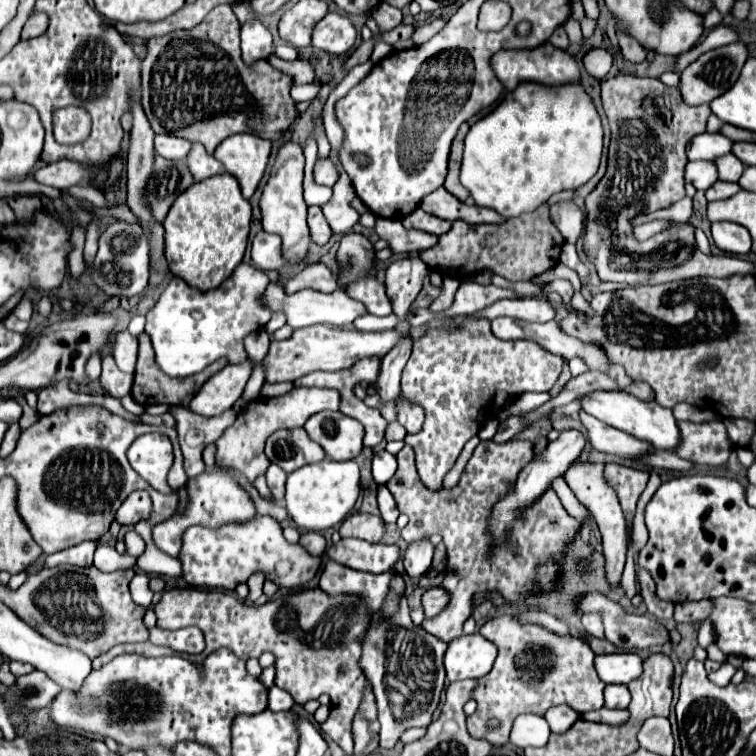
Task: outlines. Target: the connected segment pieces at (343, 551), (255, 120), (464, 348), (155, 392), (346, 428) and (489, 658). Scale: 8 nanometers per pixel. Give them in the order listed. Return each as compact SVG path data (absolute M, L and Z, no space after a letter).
M340 539L328 549L326 557L352 569L384 573L400 559L400 549L396 545L370 543L362 539Z
M218 5L214 7L206 19L202 23L198 23L196 27L188 29L188 31L174 31L172 35L164 35L164 37L152 37L148 39L148 53L142 61L142 103L144 103L144 111L148 115L148 121L154 129L154 133L164 133L164 135L176 135L176 137L184 137L192 143L202 143L206 147L208 153L214 153L214 147L218 147L226 137L234 135L234 133L252 133L258 137L264 137L268 141L278 141L284 137L284 133L288 131L288 125L294 121L296 117L296 107L294 101L290 97L290 87L292 87L292 77L284 75L282 71L274 69L268 61L264 63L256 63L256 67L244 67L242 59L240 59L240 41L236 39L236 31L240 29L240 23L232 11L230 5Z
M444 317L436 323L428 323L426 333L414 341L414 349L410 355L410 361L402 373L402 383L400 383L400 395L396 399L385 403L379 410L387 422L392 422L397 418L396 404L399 401L410 401L414 405L420 405L426 413L424 425L416 435L404 437L404 443L410 445L416 453L416 469L420 479L426 483L430 489L440 489L444 475L452 469L456 463L464 443L474 437L480 429L480 425L496 413L516 395L526 393L526 391L550 391L556 379L562 373L562 357L552 355L550 351L542 349L536 341L530 339L516 339L516 341L502 341L494 337L490 331L490 321L488 319L466 319L458 327L446 329L446 323L452 321L450 317Z
M142 333L138 337L140 341L140 351L138 351L138 365L136 365L136 373L134 373L134 385L132 385L132 399L144 407L148 405L156 405L156 403L164 403L164 405L182 405L182 407L188 407L188 403L192 401L192 397L198 393L198 389L204 385L204 381L216 373L218 369L222 369L228 361L226 359L220 359L216 363L212 363L206 371L202 373L196 373L192 377L184 377L184 379L168 379L162 371L158 371L156 363L154 363L154 353L150 351L150 337L148 333Z
M320 411L306 421L304 429L334 461L354 459L362 451L364 427L340 411Z
M480 633L462 635L448 643L448 651L444 655L446 677L450 681L484 677L492 669L494 659L496 645L492 641L484 639Z

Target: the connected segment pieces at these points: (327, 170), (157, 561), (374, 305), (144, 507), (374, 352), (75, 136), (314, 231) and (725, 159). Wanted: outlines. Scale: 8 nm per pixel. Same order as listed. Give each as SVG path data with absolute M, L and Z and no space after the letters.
M328 157L316 161L316 165L314 165L314 181L316 183L332 187L338 181L338 177L340 177L340 173L338 173L338 169L334 167L334 163Z
M150 535L150 549L144 551L144 555L140 555L138 559L138 567L146 573L154 573L154 575L172 575L172 577L180 577L182 575L182 565L176 557L170 557L168 553L160 551Z
M366 277L356 281L356 285L348 287L348 295L360 303L366 305L368 313L378 315L378 317L386 317L390 315L390 301L386 297L384 285L378 283L376 277Z
M134 491L128 495L128 499L116 511L116 521L120 525L136 525L138 521L142 521L150 515L150 509L152 509L152 503L150 503L150 497L146 495L146 491Z
M312 325L306 329L296 329L286 341L272 341L270 349L262 361L266 367L266 383L296 381L314 371L340 371L352 367L362 357L384 357L392 345L398 343L398 333L394 329L378 333L362 333L352 327L324 327Z
M64 107L54 115L54 137L62 145L76 145L88 139L92 119L82 107Z
M308 207L308 227L310 227L310 239L316 245L326 245L328 243L332 231L330 231L320 207Z
M732 153L728 155L722 155L714 161L716 169L718 169L718 179L720 181L738 181L742 171L744 171L744 165L738 157L734 157Z

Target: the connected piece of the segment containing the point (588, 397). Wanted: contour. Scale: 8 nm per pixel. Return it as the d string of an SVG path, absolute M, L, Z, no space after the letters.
M590 391L580 397L580 407L582 407L582 411L600 419L602 423L652 443L654 449L672 451L676 447L676 441L680 443L680 431L678 431L678 423L674 419L674 415L672 415L672 409L660 407L654 401L646 403L646 401L642 401L634 395L628 395L624 391Z

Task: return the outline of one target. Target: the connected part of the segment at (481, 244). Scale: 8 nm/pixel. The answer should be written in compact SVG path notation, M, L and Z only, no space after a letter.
M548 205L532 213L518 215L500 225L470 225L454 221L452 229L440 237L440 243L420 253L420 259L434 271L452 277L470 277L480 269L492 269L508 281L524 281L552 269L558 263L564 237L548 217Z

